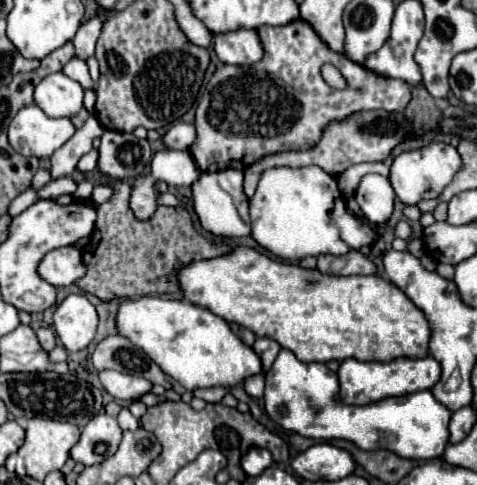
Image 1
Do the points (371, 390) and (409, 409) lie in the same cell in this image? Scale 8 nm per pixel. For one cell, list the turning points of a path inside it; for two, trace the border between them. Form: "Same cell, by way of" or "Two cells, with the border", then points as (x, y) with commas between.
Two cells, with the border (337, 372), (340, 383), (339, 397), (346, 404), (363, 406), (372, 402), (378, 402), (378, 400), (383, 400), (384, 398), (391, 398)

